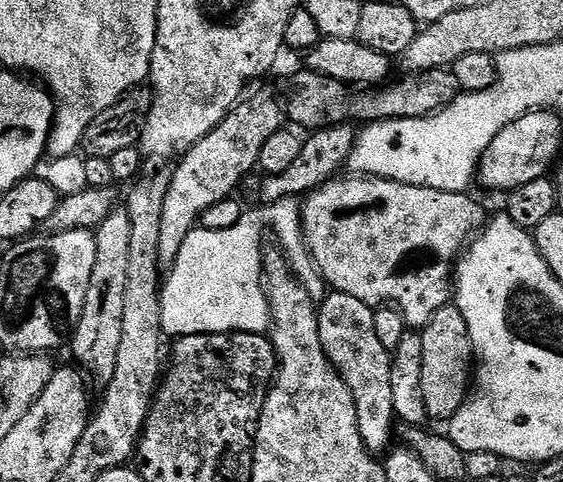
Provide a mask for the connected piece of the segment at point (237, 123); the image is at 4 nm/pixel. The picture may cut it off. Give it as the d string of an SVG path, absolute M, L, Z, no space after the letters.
M265 89L254 97L248 97L238 101L225 116L223 123L219 123L215 131L211 131L211 135L199 139L199 143L195 143L195 147L188 149L176 162L177 170L172 170L166 205L163 206L163 224L159 234L161 266L172 267L187 235L198 228L200 221L197 220L208 209L223 204L236 191L237 184L252 169L258 168L263 143L267 143L267 139L271 139L275 131L283 128L283 105L273 98L271 90Z

